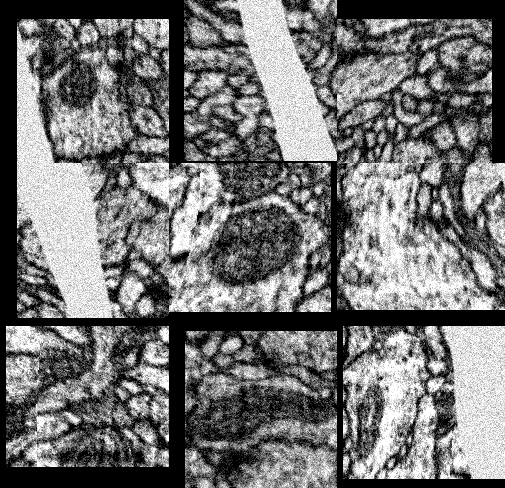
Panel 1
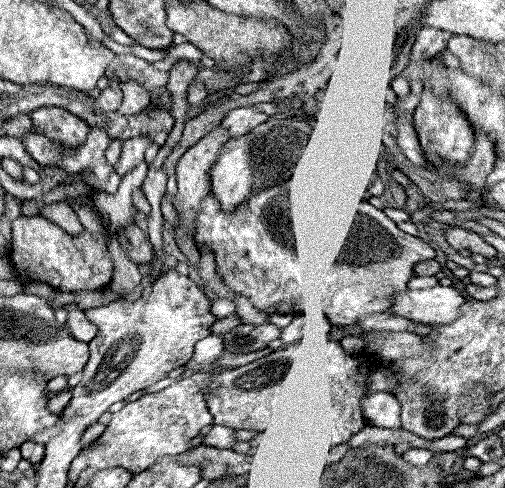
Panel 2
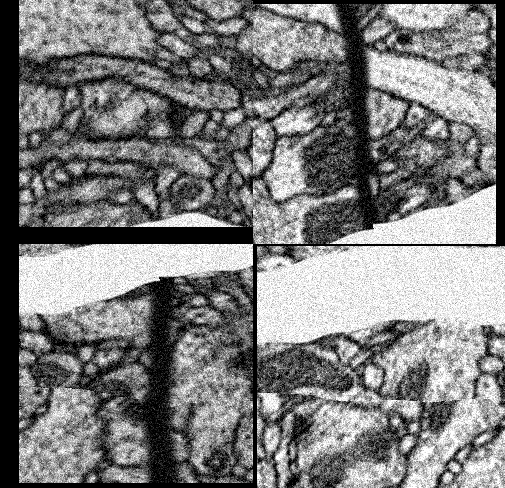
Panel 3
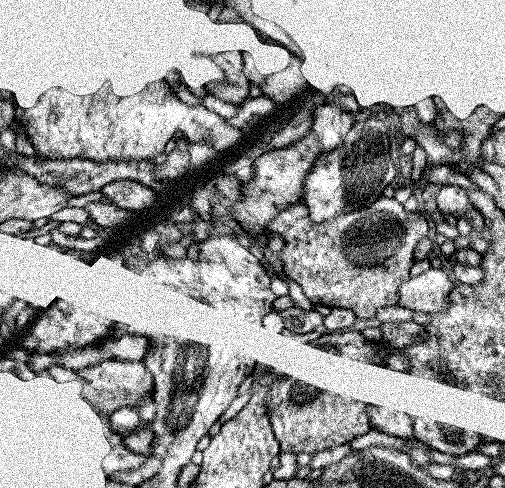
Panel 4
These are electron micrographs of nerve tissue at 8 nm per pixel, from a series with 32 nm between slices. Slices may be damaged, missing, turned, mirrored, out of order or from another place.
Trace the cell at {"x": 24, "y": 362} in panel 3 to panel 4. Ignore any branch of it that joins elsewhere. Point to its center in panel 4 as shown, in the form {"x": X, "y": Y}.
{"x": 284, "y": 302}

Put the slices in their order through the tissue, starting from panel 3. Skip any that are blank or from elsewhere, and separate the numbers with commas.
3, 1, 2, 4

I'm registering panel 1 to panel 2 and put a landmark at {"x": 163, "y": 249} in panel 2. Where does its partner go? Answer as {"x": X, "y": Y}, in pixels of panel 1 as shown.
{"x": 254, "y": 142}

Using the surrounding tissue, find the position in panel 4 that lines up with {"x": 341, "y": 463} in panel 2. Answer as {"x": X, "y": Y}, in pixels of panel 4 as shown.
{"x": 343, "y": 463}

